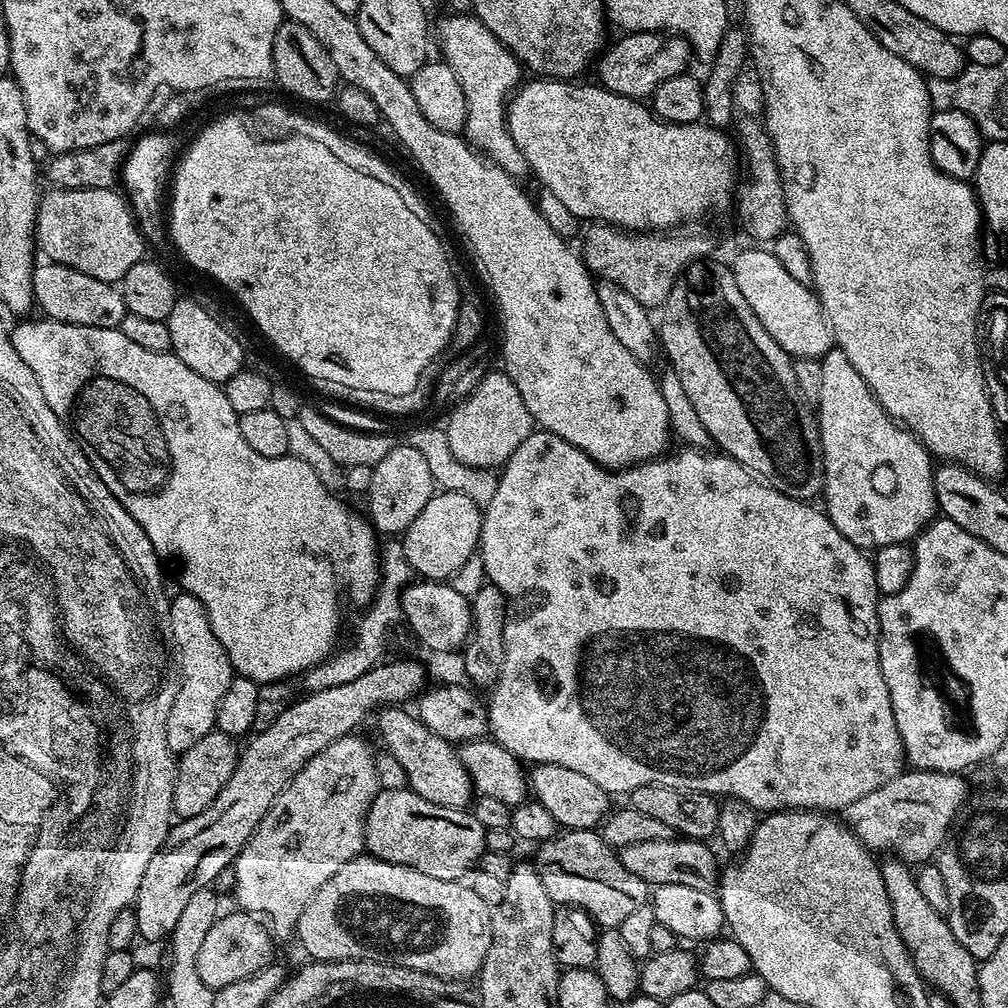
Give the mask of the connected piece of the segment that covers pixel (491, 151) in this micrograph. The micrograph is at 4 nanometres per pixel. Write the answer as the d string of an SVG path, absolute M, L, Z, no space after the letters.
M448 14L448 17L440 24L440 48L444 51L443 63L458 74L458 82L462 82L462 94L466 94L466 122L464 123L463 135L469 144L476 149L477 153L488 157L492 163L497 164L504 172L509 172L511 176L523 177L526 172L524 155L518 150L514 138L508 129L508 101L515 93L521 83L522 65L490 30L474 14Z

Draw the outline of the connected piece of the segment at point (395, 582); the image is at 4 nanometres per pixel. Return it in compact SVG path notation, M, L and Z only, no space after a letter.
M396 538L385 544L380 550L380 583L377 585L376 594L372 603L365 607L365 612L358 624L354 642L344 650L339 649L331 654L322 663L316 664L303 673L300 678L301 689L305 693L330 689L331 686L345 685L354 682L362 674L374 668L385 657L383 656L388 644L390 626L401 615L400 598L409 584L413 583L415 572L406 559L403 543Z

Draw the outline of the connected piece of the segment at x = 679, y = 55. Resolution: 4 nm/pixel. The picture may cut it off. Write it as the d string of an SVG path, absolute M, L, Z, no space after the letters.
M630 32L621 37L613 44L611 41L600 53L594 72L600 75L598 80L603 87L632 100L650 98L666 78L688 72L688 63L694 60L692 46L682 36L664 32Z

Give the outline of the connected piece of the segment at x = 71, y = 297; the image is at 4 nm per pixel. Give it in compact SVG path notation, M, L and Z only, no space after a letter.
M51 262L37 263L32 275L32 299L35 307L41 308L44 311L41 313L47 319L78 326L119 328L126 311L117 285L98 282L98 278L90 278L90 274Z

